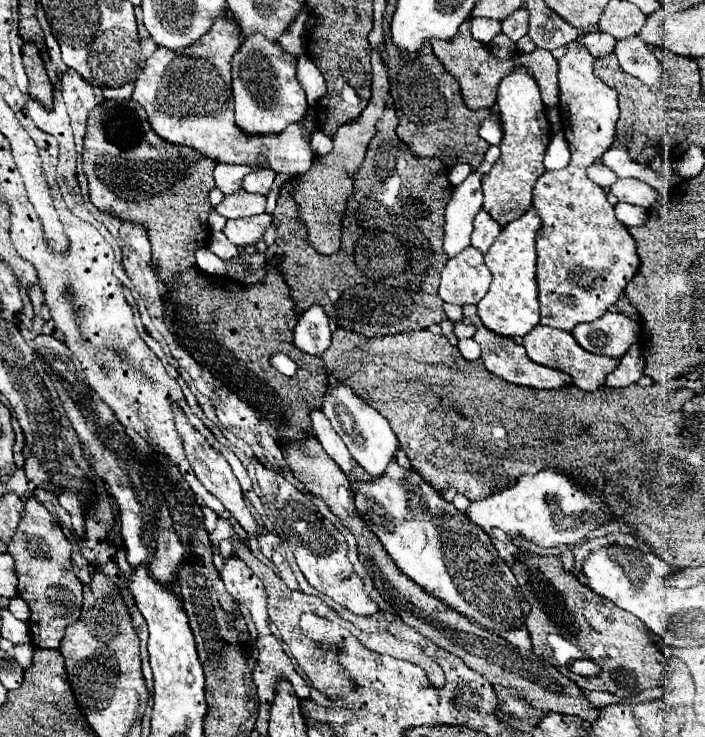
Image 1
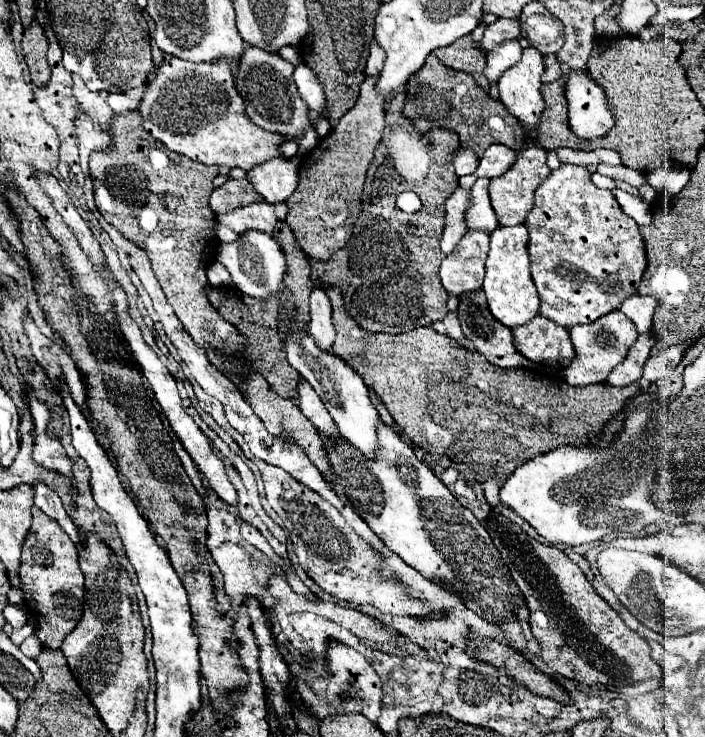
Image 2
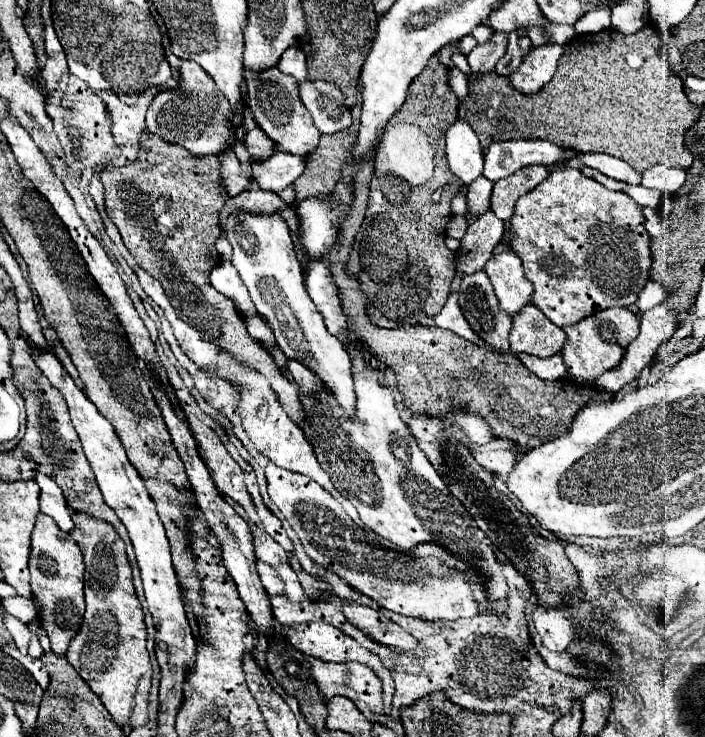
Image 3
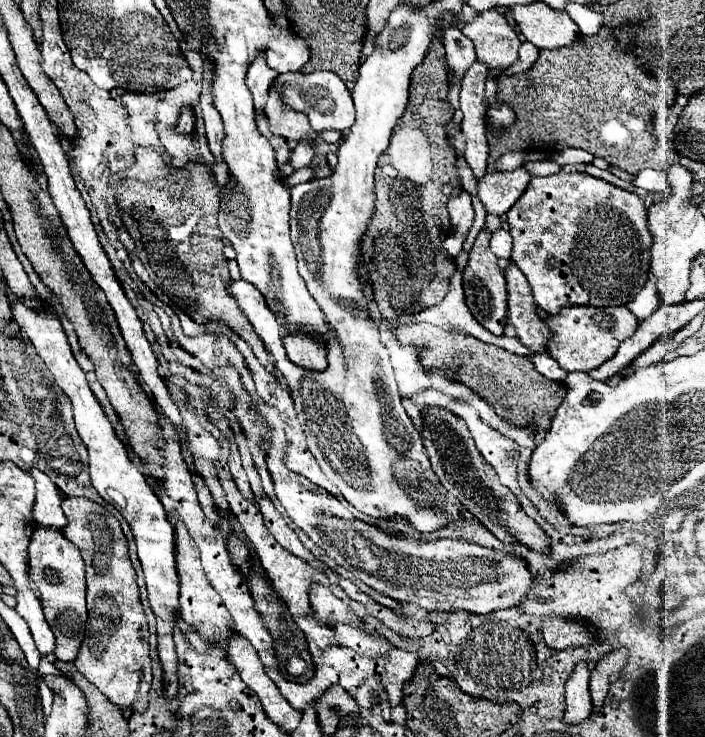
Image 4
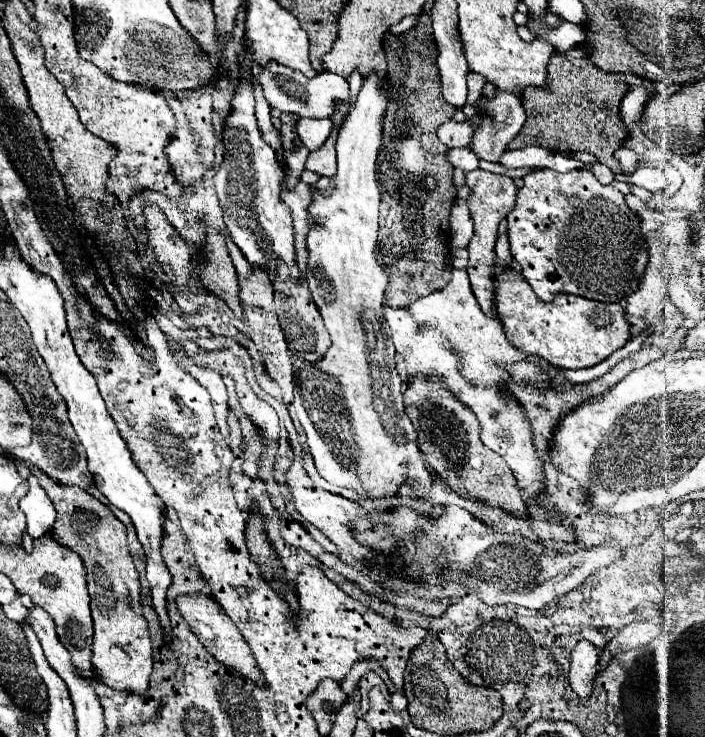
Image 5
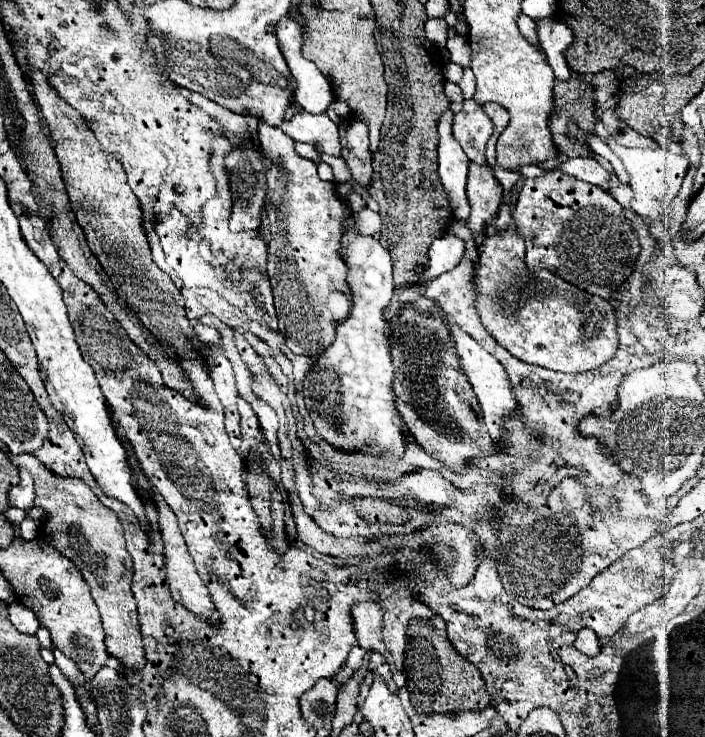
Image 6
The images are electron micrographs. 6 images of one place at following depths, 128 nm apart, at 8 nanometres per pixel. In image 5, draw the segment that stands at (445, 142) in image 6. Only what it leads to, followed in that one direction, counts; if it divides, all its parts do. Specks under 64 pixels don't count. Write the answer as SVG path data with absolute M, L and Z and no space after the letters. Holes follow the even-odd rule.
M450 148L448 150L448 160L454 168L462 170L462 172L468 172L468 170L474 170L478 168L478 158L472 150L468 148Z

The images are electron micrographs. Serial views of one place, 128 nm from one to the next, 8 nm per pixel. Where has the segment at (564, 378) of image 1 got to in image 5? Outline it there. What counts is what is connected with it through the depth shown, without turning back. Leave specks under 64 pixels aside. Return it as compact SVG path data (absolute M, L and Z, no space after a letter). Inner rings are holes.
M476 168L472 172L466 172L466 186L470 188L470 196L466 198L466 202L468 202L468 208L470 208L472 222L474 222L474 236L472 236L470 244L468 244L470 260L468 260L468 268L466 270L468 270L468 276L470 276L472 290L476 292L476 300L480 302L482 310L488 316L496 316L496 312L494 312L494 284L492 284L492 278L494 278L494 272L498 268L494 268L494 264L496 264L494 242L496 242L496 236L498 236L498 224L514 208L518 190L516 190L512 178L494 176L494 174L484 172L480 168Z

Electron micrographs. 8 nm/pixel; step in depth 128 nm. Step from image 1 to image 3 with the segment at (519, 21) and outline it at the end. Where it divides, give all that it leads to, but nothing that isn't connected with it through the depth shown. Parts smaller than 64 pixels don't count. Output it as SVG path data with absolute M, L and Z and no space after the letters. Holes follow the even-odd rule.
M494 32L492 42L484 44L484 46L476 46L470 54L468 54L468 64L470 64L470 78L480 78L488 72L494 70L496 62L504 56L506 52L506 42L508 42L508 34L506 32Z

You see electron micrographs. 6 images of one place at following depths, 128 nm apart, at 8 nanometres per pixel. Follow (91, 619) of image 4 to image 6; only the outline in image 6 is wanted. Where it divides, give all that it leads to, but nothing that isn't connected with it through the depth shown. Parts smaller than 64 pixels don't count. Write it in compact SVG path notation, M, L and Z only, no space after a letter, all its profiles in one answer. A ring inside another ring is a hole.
M8 454L8 458L14 462L14 466L26 468L34 478L36 504L38 504L38 508L42 508L46 512L46 522L44 522L46 524L46 538L44 540L50 540L50 544L62 556L72 560L74 566L84 576L84 580L90 584L92 598L94 598L94 602L96 602L96 606L100 610L100 616L102 616L102 626L104 626L104 634L106 634L108 652L112 656L116 656L124 666L132 666L136 670L144 668L144 648L142 648L142 634L140 634L140 624L138 624L136 600L134 600L132 590L130 590L132 560L130 560L130 554L126 552L124 530L122 530L120 518L96 498L96 494L88 488L88 484L84 484L82 480L76 480L76 478L58 478L58 476L54 476L54 472L44 468L44 464L40 464L40 460L36 460L34 454L20 454L20 456Z

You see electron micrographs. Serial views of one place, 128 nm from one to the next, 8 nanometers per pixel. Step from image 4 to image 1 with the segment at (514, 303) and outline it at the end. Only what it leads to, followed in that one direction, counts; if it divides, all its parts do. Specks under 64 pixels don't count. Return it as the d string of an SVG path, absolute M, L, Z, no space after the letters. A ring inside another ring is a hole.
M536 324L536 328L532 328L532 332L528 332L528 336L524 336L524 348L526 348L530 360L534 360L536 364L556 368L556 370L562 370L562 372L570 374L574 378L574 384L582 390L588 390L588 392L600 388L604 384L606 376L618 364L618 360L614 360L614 358L596 356L596 354L590 354L590 352L582 350L580 344L572 338L570 332L558 330L558 328L552 328L552 326L542 326L542 324Z

